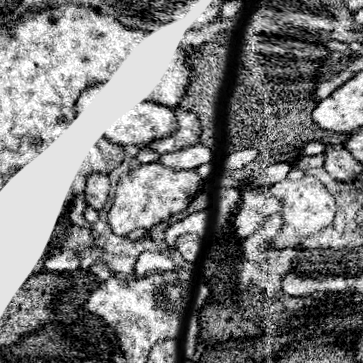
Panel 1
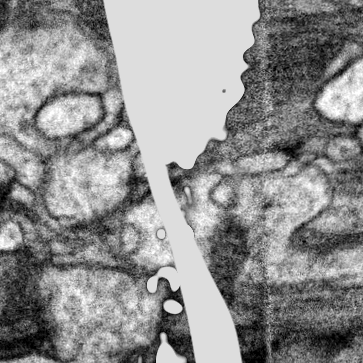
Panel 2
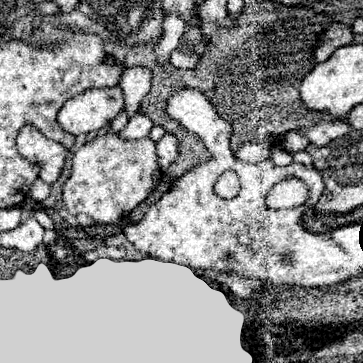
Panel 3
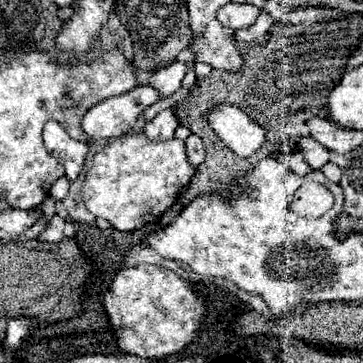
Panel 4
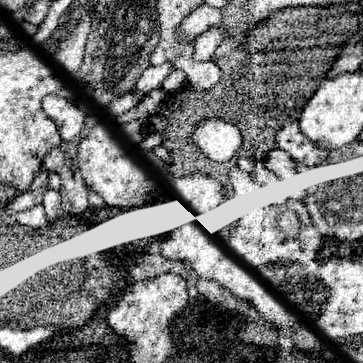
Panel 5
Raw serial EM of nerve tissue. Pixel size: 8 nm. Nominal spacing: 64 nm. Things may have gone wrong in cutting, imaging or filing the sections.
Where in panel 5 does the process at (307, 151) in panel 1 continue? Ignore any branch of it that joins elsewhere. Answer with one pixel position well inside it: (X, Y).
(280, 162)

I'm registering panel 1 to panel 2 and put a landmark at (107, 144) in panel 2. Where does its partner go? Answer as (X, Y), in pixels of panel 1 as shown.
(179, 159)

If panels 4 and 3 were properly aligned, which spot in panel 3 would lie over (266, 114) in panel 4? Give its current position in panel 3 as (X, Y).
(240, 107)

